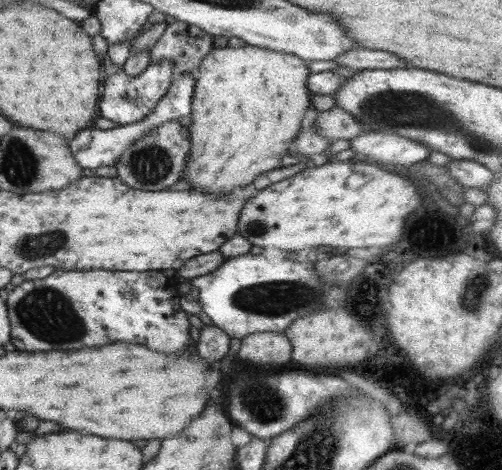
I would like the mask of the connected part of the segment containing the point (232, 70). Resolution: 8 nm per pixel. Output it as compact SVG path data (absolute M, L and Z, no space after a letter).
M242 46L242 48L213 48L198 65L195 71L192 71L194 75L194 92L192 94L192 124L187 127L188 139L190 139L190 152L188 152L188 160L186 160L186 168L182 172L180 179L188 180L192 189L196 191L204 191L210 193L210 195L224 195L230 191L236 190L236 188L242 188L242 186L250 186L252 180L262 174L262 172L270 172L274 168L280 166L280 156L286 154L286 150L292 146L292 139L296 139L298 131L300 131L300 124L304 120L304 114L308 108L310 108L312 94L308 89L306 82L308 82L308 76L310 76L310 70L308 69L308 61L302 60L296 55L289 55L282 52L275 52L274 50L267 50L266 48L257 48L256 46Z

